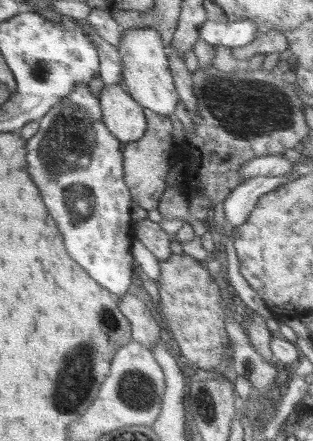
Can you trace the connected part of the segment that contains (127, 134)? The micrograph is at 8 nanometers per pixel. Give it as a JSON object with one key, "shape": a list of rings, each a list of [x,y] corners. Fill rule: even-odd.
{"shape":[[[105,85],[100,91],[102,123],[119,142],[138,141],[147,129],[143,108],[123,86]]]}

